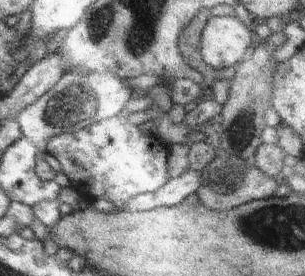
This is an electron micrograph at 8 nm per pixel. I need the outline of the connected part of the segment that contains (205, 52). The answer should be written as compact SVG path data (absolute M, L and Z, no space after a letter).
M212 16L204 26L200 38L200 54L209 71L217 70L221 74L228 68L235 69L242 61L246 50L257 41L254 33L253 23L246 26L238 16Z

